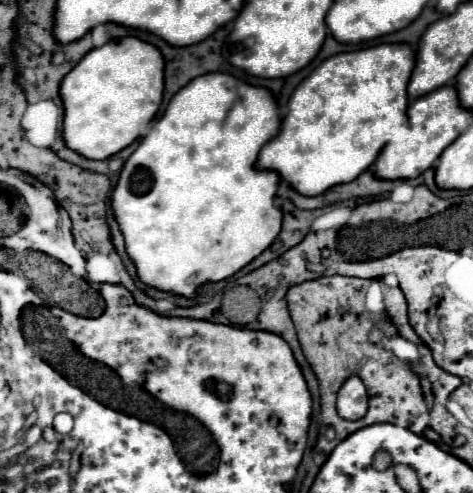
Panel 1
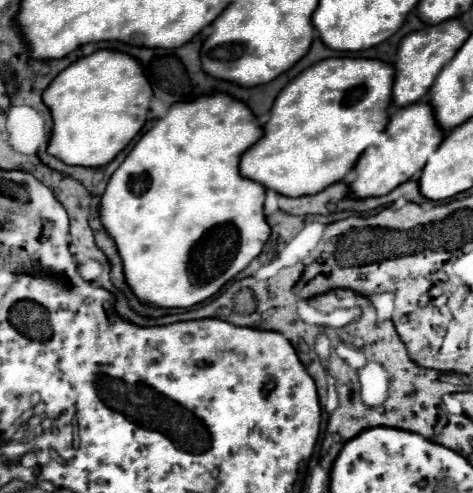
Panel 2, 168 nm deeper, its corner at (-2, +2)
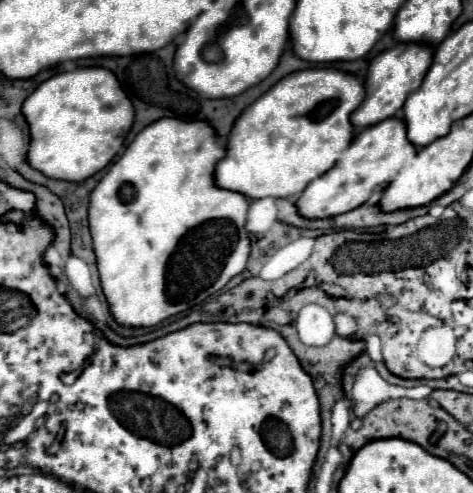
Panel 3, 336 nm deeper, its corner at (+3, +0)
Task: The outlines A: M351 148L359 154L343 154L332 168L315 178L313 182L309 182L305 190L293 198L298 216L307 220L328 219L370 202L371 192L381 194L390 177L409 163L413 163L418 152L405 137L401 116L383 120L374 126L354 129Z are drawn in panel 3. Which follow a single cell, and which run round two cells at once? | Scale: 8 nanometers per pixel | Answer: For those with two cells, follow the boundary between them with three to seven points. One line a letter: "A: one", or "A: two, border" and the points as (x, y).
A: one

